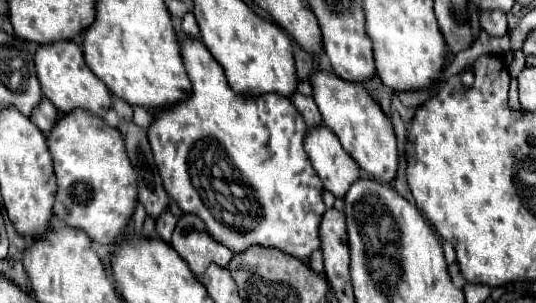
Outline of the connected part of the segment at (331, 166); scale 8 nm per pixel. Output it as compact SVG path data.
M325 126L309 128L305 150L317 176L323 180L325 190L329 190L333 196L345 198L349 186L361 180L361 168L343 150L339 138Z

